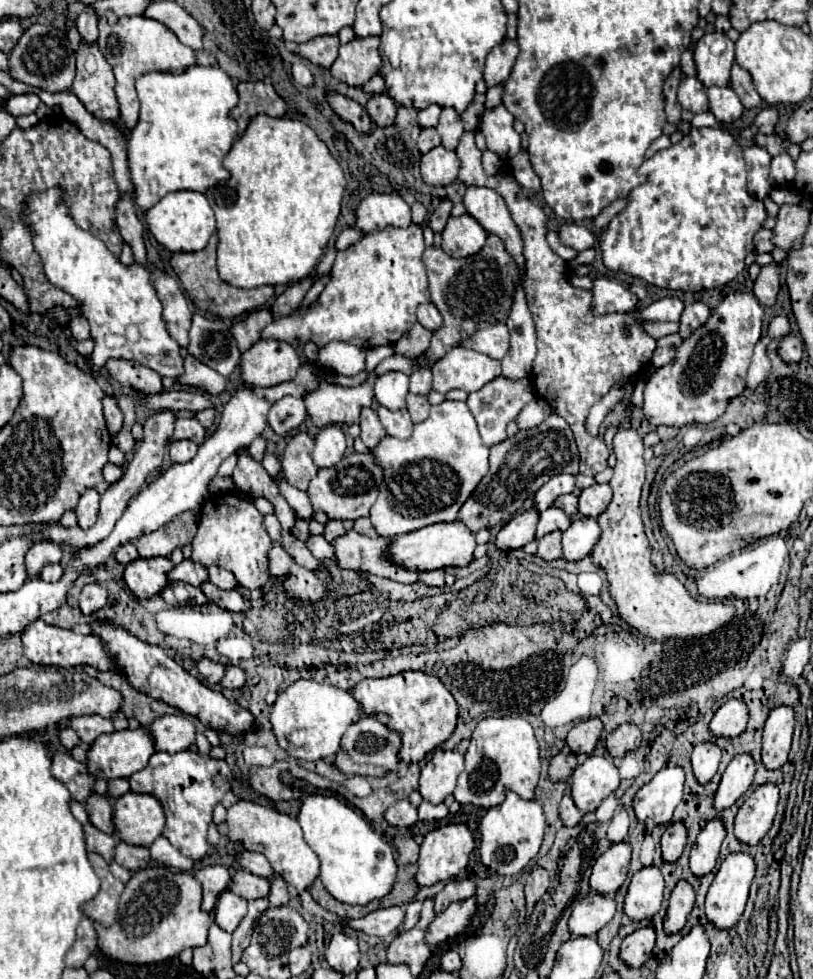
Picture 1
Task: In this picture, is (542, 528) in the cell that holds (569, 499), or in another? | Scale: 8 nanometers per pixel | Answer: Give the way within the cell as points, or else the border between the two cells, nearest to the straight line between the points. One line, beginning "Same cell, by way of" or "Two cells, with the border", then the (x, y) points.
Two cells, with the border (553, 505), (556, 508), (560, 508), (560, 510), (564, 510), (564, 512), (571, 519), (573, 519)

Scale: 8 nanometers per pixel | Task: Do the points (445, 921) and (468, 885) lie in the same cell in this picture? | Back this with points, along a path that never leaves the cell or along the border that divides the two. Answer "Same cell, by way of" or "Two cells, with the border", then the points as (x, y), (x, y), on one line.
Two cells, with the border (436, 913), (443, 912), (449, 905), (452, 905), (454, 902), (468, 901), (470, 898), (475, 897)

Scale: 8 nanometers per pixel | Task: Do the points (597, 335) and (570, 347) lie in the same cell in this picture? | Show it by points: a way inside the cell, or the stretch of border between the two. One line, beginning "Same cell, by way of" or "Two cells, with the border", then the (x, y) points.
Same cell, by way of (584, 348)

